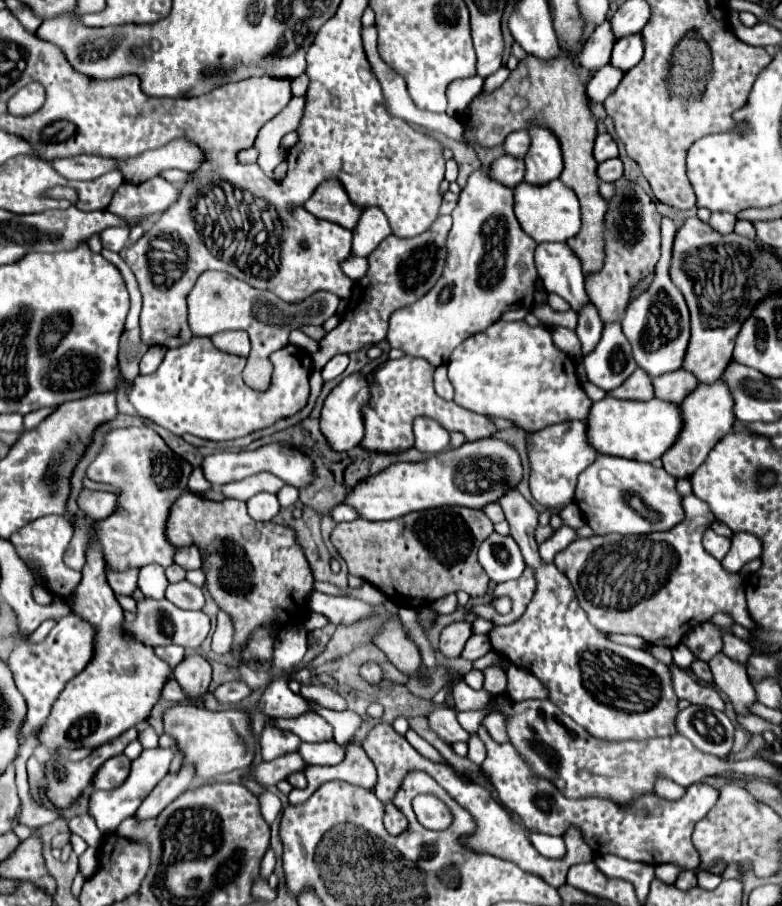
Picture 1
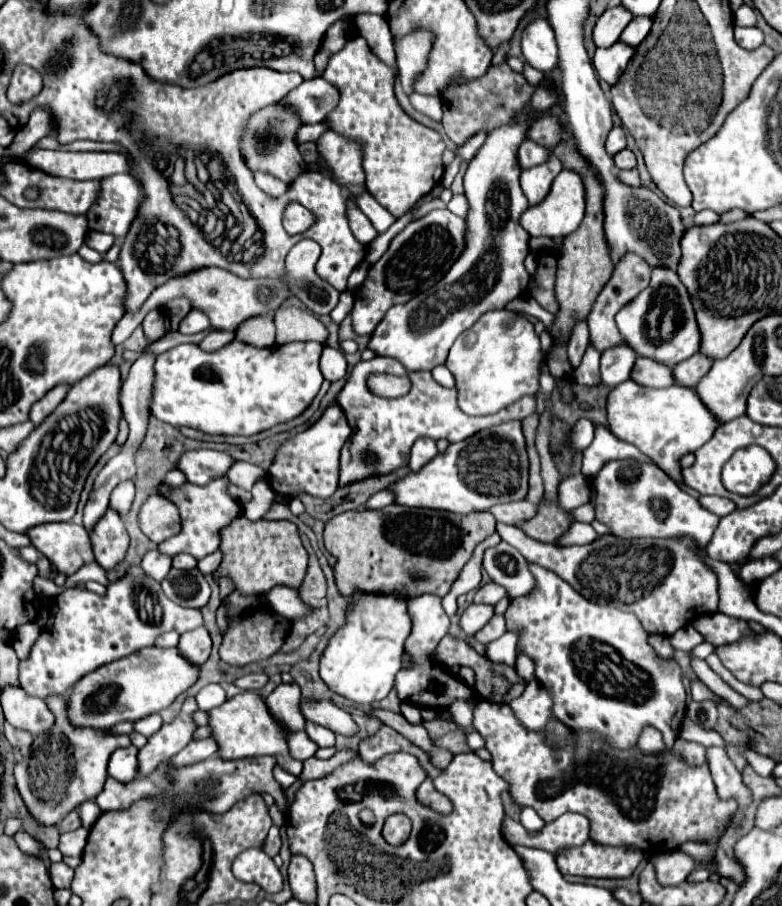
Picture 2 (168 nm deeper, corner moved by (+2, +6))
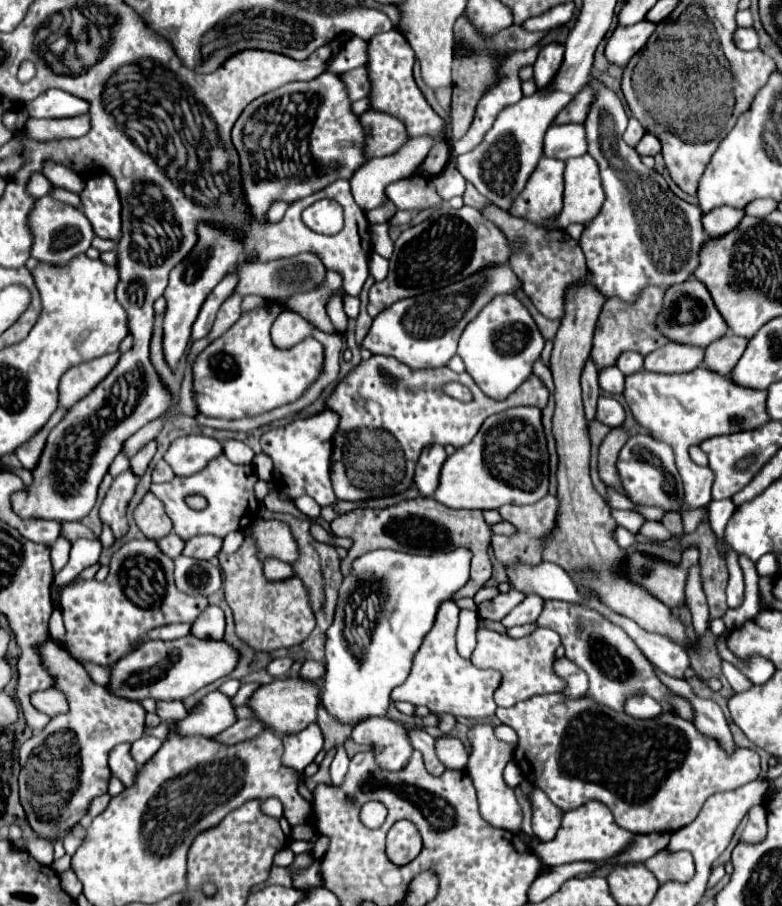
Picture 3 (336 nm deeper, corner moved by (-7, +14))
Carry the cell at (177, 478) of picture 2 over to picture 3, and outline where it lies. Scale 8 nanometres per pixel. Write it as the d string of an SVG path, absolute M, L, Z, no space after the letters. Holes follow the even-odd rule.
M159 461L155 471L153 471L153 481L155 483L163 483L163 481L171 481L175 477L173 469L167 465L167 461Z

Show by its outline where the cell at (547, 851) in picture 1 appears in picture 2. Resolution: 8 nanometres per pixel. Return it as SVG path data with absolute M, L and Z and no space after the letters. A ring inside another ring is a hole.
M520 807L520 823L528 829L528 831L538 831L542 829L544 821L538 817L538 813L532 807Z

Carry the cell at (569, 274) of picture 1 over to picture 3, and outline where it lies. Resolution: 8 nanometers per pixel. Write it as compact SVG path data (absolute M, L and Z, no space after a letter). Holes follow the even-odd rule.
M591 357L585 361L583 373L581 373L581 387L583 387L583 403L585 403L585 417L587 421L595 419L597 399L599 399L599 385L597 385L597 369Z

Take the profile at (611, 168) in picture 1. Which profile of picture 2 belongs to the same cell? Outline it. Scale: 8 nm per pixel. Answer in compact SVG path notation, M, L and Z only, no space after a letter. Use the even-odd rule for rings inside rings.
M622 149L614 155L614 161L618 163L618 169L634 169L636 167L636 155L630 149Z

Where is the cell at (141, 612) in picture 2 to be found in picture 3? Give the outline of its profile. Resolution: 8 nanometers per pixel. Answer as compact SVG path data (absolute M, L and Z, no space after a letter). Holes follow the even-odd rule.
M151 539L127 541L111 557L109 575L103 583L95 579L72 581L65 589L65 599L61 593L59 603L65 621L63 647L69 657L101 667L111 667L117 659L135 651L151 629L169 623L193 623L209 605L205 597L181 593L175 587L173 561Z

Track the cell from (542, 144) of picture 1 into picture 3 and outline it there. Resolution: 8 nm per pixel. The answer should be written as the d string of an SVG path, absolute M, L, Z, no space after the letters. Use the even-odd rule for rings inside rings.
M543 157L523 193L515 199L511 213L543 227L543 221L557 215L563 207L563 169L563 161Z

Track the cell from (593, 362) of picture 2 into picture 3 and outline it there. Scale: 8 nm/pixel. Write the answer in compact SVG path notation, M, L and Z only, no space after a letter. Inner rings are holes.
M617 366L607 367L599 371L599 387L611 394L622 394L624 390L625 375Z

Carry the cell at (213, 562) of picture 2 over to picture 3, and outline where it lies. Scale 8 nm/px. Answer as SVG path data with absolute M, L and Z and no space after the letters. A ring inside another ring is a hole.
M241 531L229 533L229 535L223 539L223 547L221 547L221 551L223 551L223 553L235 553L235 551L239 549L241 543L243 543L243 535L241 535Z

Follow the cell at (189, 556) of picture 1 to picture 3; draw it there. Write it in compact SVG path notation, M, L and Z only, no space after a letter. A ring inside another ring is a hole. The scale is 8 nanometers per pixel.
M227 457L213 459L203 473L195 473L189 477L175 477L169 483L153 483L151 491L165 503L167 515L173 521L173 531L183 539L189 541L197 535L215 535L225 537L231 531L243 531L255 517L257 517L257 499L253 493L253 485L257 481L257 473L253 465L233 465ZM187 495L203 495L207 499L207 507L201 511L189 509L185 505Z

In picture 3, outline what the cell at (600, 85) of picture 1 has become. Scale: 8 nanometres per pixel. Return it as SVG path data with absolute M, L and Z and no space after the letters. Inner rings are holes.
M641 21L631 27L617 27L605 47L607 61L613 65L619 65L619 67L625 67L629 63L629 59L639 49L645 47L645 43L653 31L655 31L655 25L649 21Z

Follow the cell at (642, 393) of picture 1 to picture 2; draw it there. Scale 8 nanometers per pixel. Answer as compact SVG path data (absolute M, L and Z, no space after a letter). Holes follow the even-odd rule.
M638 357L636 359L636 365L632 369L632 375L630 375L636 383L644 385L644 387L670 387L674 385L674 373L668 365L662 365L654 359L648 359L648 357Z

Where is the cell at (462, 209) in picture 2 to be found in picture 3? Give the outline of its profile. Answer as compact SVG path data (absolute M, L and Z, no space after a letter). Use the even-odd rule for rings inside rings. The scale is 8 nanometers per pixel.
M485 205L481 209L481 215L493 221L497 227L503 229L503 233L513 241L515 253L511 255L509 263L515 269L517 277L523 281L523 291L533 301L533 305L549 319L561 319L563 317L563 297L565 289L579 281L587 279L588 269L583 251L575 239L571 239L565 231L547 231L537 225L531 225L529 221L523 221L521 217L511 217L509 211L503 211L493 205Z

